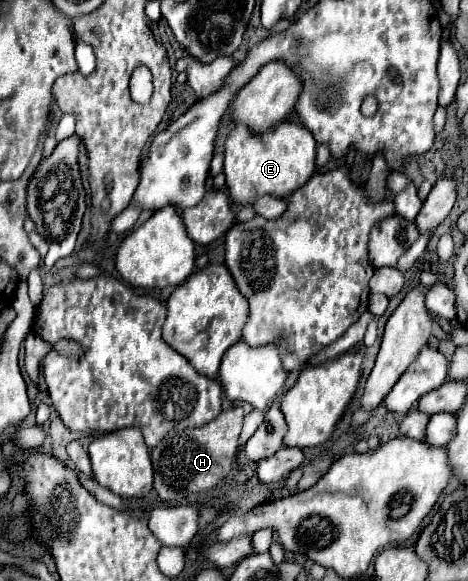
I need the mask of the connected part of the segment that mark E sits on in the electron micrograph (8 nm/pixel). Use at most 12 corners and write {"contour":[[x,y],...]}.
{"contour":[[283,121],[231,123],[231,201],[289,197],[315,173],[313,133]]}

